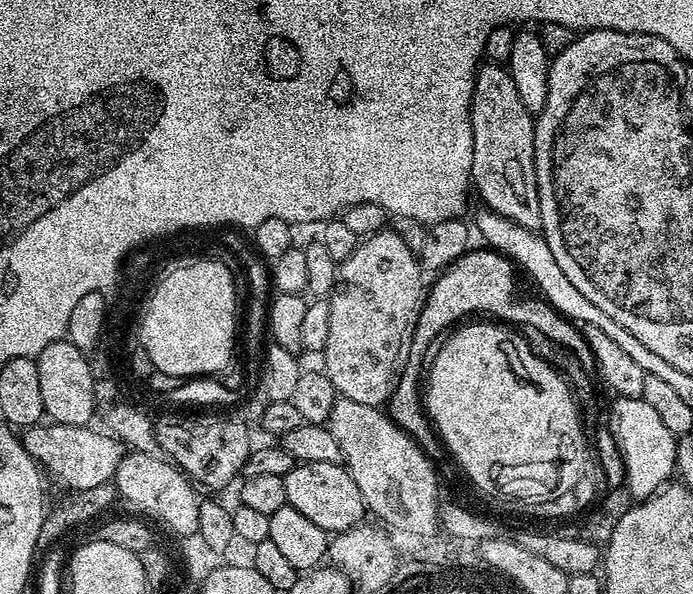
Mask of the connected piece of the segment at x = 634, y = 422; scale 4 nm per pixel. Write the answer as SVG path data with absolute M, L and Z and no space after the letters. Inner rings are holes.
M616 396L613 404L606 408L606 427L612 431L616 443L620 446L620 453L624 455L624 478L628 493L633 501L647 500L649 496L659 492L665 484L673 479L676 471L676 441L677 437L666 430L666 425L660 421L658 413L642 398L626 398Z

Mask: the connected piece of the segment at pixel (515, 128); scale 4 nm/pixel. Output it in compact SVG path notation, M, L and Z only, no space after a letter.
M500 62L481 63L472 91L474 192L484 199L483 207L487 211L502 214L502 218L510 218L510 222L533 230L540 228L542 218L540 195L536 189L535 133L533 113L522 106L518 86L514 86L514 78L507 67Z

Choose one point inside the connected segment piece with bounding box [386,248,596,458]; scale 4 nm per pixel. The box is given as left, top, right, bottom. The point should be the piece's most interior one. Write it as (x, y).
(484, 280)

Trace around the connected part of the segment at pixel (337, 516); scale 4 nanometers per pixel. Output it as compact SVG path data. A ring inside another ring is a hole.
M297 463L283 478L287 503L294 506L294 510L306 514L306 518L310 518L310 522L322 526L322 530L326 530L330 534L339 534L356 527L365 519L366 509L362 490L358 490L358 482L354 482L354 478L343 463Z

